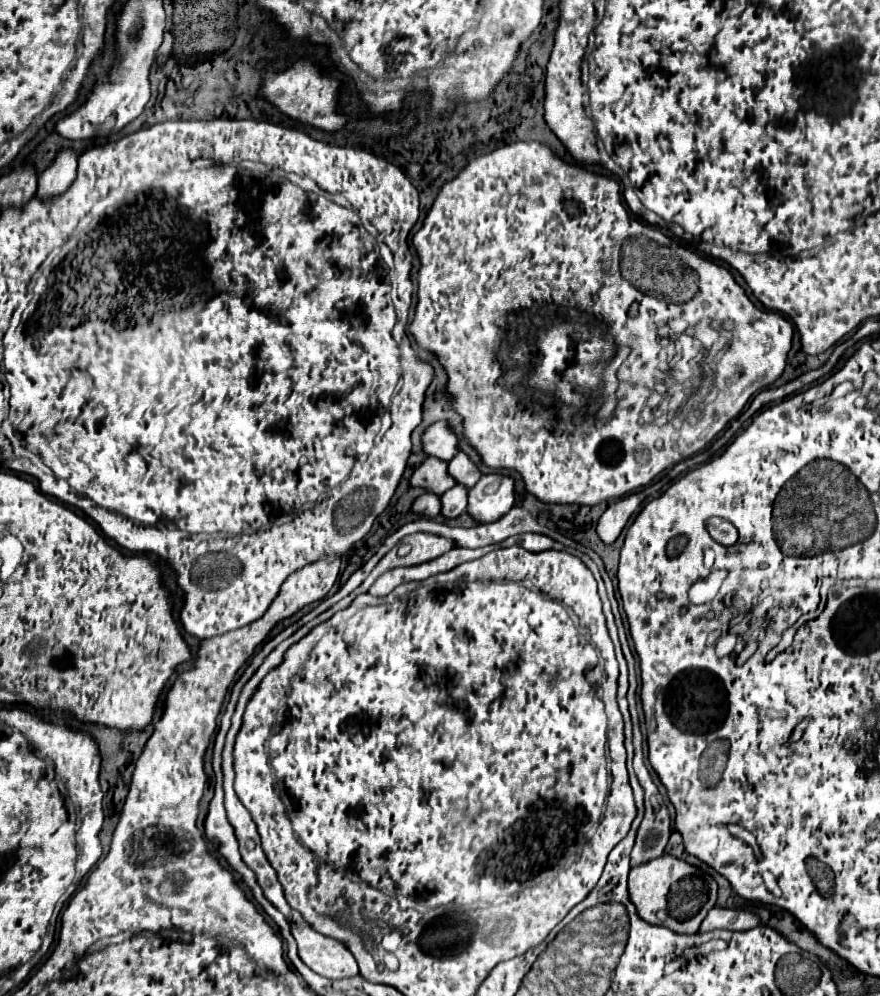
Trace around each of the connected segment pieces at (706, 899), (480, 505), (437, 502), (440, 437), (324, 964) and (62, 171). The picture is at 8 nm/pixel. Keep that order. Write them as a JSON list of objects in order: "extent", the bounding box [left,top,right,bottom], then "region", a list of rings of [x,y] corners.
[{"extent":[629,854,717,934],"region":[[[663,854],[641,866],[631,868],[629,894],[631,902],[637,906],[637,914],[641,914],[645,922],[667,926],[679,934],[695,934],[707,912],[717,902],[717,882],[701,868],[687,864],[677,856]]]},{"extent":[467,472,515,522],"region":[[[497,472],[485,474],[469,490],[467,512],[477,522],[493,522],[509,512],[515,502],[515,480]]]},{"extent":[413,492,441,518],"region":[[[425,492],[413,502],[413,512],[419,512],[419,514],[423,514],[427,518],[435,518],[441,512],[441,498],[437,494]]]},{"extent":[423,420,459,460],"region":[[[445,420],[433,424],[423,434],[423,450],[429,456],[437,456],[441,460],[451,460],[459,452],[459,440],[455,432],[449,428]]]},{"extent":[287,912,359,980],"region":[[[299,912],[289,914],[287,922],[291,924],[291,934],[299,946],[299,958],[317,974],[331,980],[359,974],[359,966],[353,954],[341,942],[315,932]]]},{"extent":[37,148,77,198],"region":[[[73,148],[59,150],[55,160],[39,174],[37,196],[47,198],[61,194],[75,180],[75,170],[77,170],[77,152]]]}]

